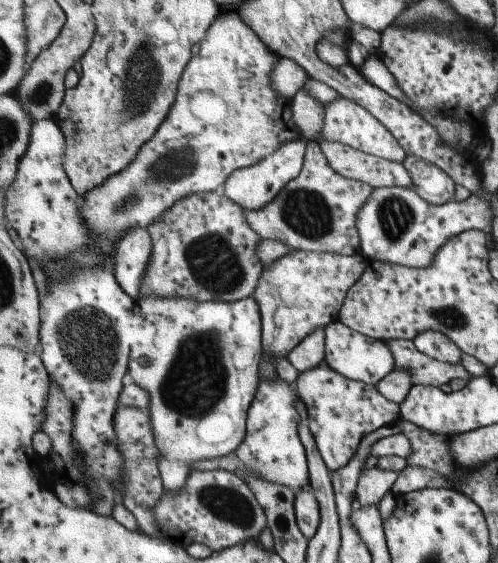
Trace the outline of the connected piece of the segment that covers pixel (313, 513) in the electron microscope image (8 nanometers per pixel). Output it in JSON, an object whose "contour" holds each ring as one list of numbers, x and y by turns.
{"contour":[[311,486,309,489,301,489,296,494,296,516,301,531,305,537,313,539,320,529,321,520,323,519,320,502,313,493]]}

